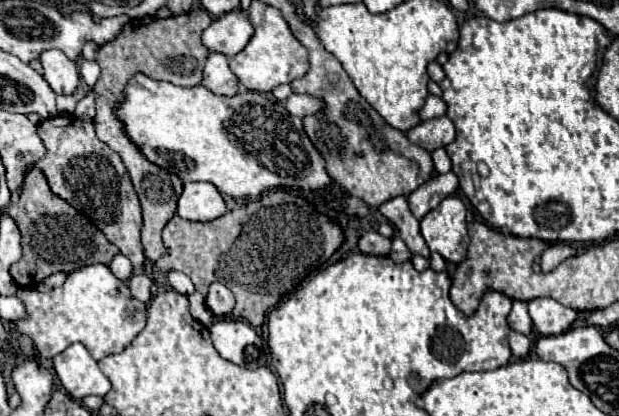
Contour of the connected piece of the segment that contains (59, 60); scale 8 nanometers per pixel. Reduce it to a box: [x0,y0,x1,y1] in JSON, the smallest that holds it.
[40,49,80,93]

